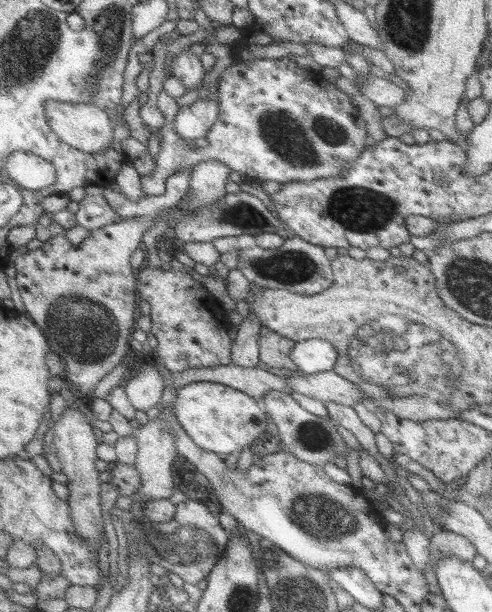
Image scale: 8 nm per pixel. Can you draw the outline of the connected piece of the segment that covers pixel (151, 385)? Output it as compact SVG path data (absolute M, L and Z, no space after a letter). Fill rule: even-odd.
M144 367L132 374L122 388L128 402L137 411L145 412L158 403L165 386L159 371L154 367Z

